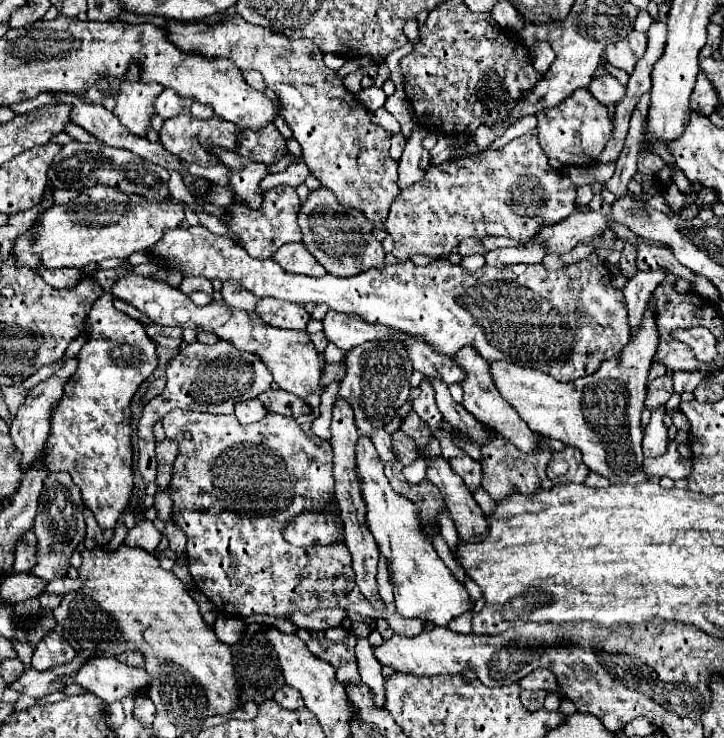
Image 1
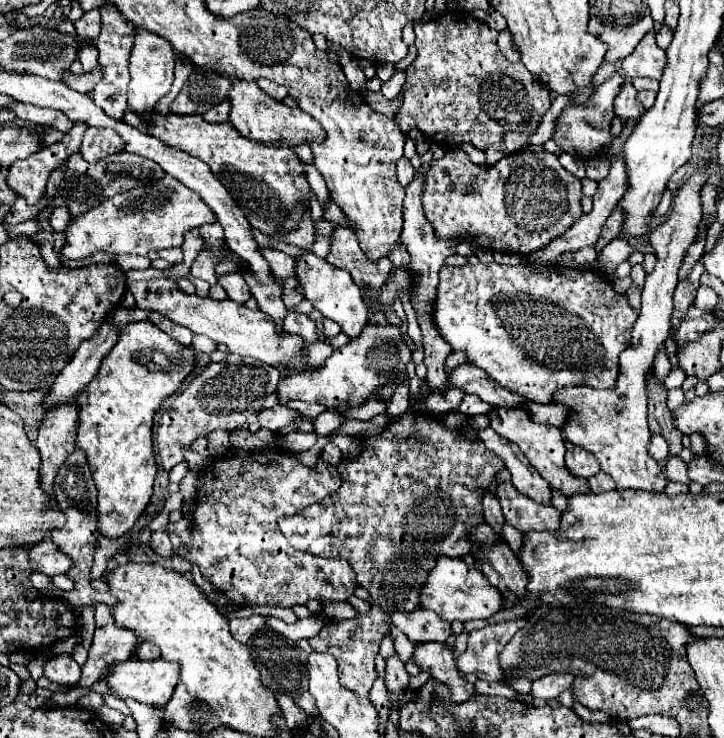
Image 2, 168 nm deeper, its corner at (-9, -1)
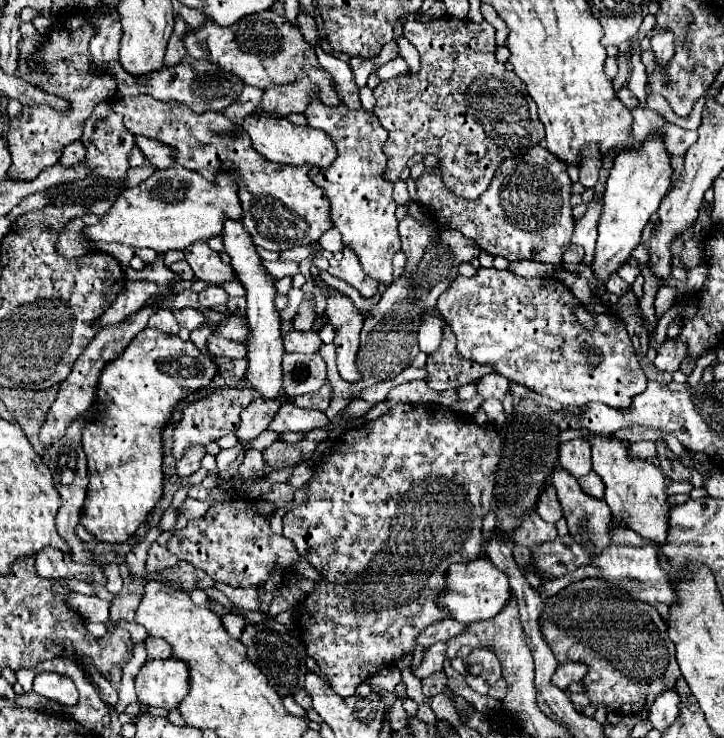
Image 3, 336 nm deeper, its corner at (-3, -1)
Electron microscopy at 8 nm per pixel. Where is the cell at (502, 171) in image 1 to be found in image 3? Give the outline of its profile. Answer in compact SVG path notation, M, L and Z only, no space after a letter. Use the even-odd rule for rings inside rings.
M531 148L531 152L519 158L507 158L499 172L495 174L491 186L477 198L477 200L463 200L453 196L447 186L443 186L441 166L433 170L425 170L417 180L417 196L419 206L427 212L431 222L441 230L457 230L463 236L477 242L477 246L489 254L501 254L507 260L537 260L537 262L551 262L559 264L565 248L569 246L571 232L575 226L573 208L571 208L571 180L567 168L559 158L555 158L547 148Z

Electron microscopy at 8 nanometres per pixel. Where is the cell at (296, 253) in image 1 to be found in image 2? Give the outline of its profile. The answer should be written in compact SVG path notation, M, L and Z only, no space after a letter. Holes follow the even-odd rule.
M307 252L303 256L297 258L297 278L301 288L305 290L305 298L329 320L337 322L343 330L343 334L349 336L349 340L357 338L365 324L367 324L367 316L369 310L361 300L361 290L355 286L355 282L349 278L349 272L345 270L337 270L333 266L329 266L329 262L325 262L323 258L315 256L313 252Z

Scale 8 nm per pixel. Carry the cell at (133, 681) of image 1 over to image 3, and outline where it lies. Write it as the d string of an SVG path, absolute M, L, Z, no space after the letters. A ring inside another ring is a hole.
M177 658L147 660L135 676L139 704L165 710L177 708L189 690L187 672L187 666Z

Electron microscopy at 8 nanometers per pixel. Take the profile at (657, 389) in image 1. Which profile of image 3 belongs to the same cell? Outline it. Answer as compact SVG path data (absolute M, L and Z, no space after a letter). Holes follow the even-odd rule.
M667 340L665 344L659 346L655 366L663 372L677 372L679 370L679 360L685 356L685 346L677 340Z

